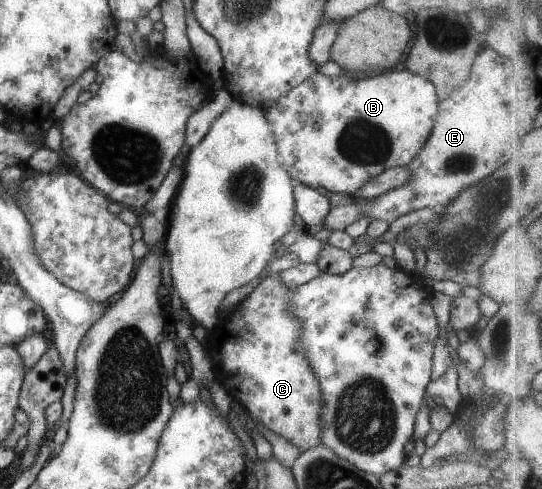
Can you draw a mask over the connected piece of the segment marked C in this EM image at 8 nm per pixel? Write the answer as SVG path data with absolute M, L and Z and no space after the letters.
M274 273L262 279L228 313L218 317L213 330L205 330L206 351L213 366L215 380L242 405L251 421L271 430L277 436L282 436L302 453L321 444L318 416L322 400L318 380L312 368L308 368L306 358L296 347L300 324L286 307L286 299L295 286L282 283L278 274Z

